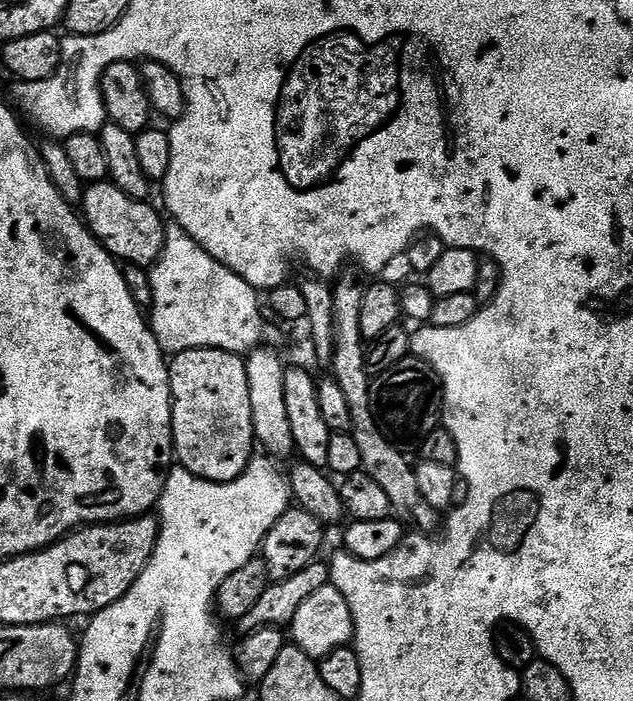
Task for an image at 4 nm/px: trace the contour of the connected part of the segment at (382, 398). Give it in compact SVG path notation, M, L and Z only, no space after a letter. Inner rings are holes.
M409 358L398 362L398 366L379 373L372 380L370 410L374 414L374 422L378 422L382 434L387 440L391 440L393 444L404 450L409 450L408 448L419 449L420 444L426 442L426 438L430 438L430 434L434 434L434 430L441 427L442 424L442 385L440 377L436 375L434 369L425 360Z

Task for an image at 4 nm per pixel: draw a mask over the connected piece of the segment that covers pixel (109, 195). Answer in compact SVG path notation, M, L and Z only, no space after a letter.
M111 182L89 184L84 189L82 219L96 241L117 261L151 269L164 249L166 227L164 228L165 217L160 217L150 205L151 203L130 198Z

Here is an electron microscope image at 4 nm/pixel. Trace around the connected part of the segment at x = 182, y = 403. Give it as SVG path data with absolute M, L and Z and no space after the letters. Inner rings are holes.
M217 348L178 352L171 357L168 377L172 391L172 446L179 467L185 468L200 480L209 480L215 484L228 484L237 480L254 458L252 448L257 447L254 418L250 414L250 386L245 357Z

